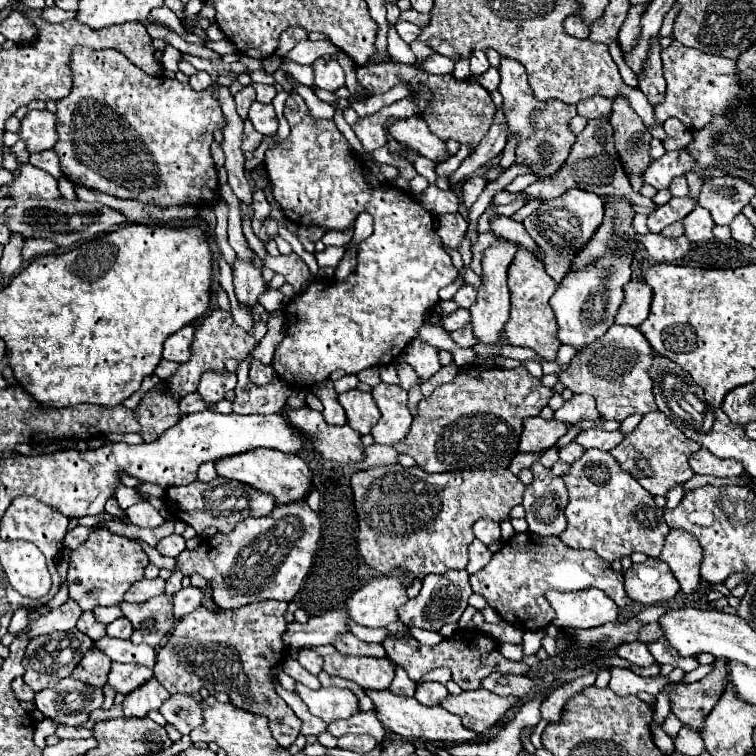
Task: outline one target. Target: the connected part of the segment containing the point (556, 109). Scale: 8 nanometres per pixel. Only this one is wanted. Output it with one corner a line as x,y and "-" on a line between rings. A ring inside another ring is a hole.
500,58
500,94
504,96
504,114
508,120
508,138
512,134
518,136
518,146
516,146
516,162
528,162
532,166
534,174
540,176
552,176
568,158
570,146
574,144
574,134
570,134
568,130
568,122
570,118
576,116
576,106
568,106
560,100
548,100
548,102
540,102
532,96
530,84
526,80
526,72
524,66
518,60
508,60
508,58
-
532,110
540,110
540,114
536,116
536,120
530,120
530,112

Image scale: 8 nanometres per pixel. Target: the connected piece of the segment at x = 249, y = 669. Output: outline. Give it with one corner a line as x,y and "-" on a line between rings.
266,600
264,604
248,604
248,606
236,608
236,610
222,610
222,608
208,610
202,606
194,612
190,612
188,616
180,618
176,622
170,640
158,652
154,678
170,694
192,694
192,692
198,692
200,688
216,690
216,692
228,692
230,702
236,704
238,708
266,716
276,742
282,748
288,748
298,738
300,728
302,728
302,720
278,696
276,676
272,674
272,670
286,658
286,648
284,648
284,640
282,640
282,636
288,628
288,624
284,620
286,608
288,608
288,604
280,604
278,600

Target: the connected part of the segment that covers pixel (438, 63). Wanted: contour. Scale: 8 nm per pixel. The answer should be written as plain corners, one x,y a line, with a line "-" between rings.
432,54
422,62
422,70
430,74
450,74
454,70
454,60
444,58
442,54

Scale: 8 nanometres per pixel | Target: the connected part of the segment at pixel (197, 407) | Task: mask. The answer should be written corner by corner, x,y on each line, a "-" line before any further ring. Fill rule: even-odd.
190,393
184,396
179,402
179,408
183,414
201,412
210,408
212,404
202,402
198,393

